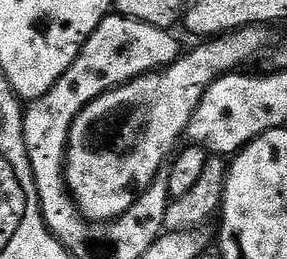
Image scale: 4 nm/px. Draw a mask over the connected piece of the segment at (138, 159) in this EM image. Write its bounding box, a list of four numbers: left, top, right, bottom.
[64,33,258,221]

